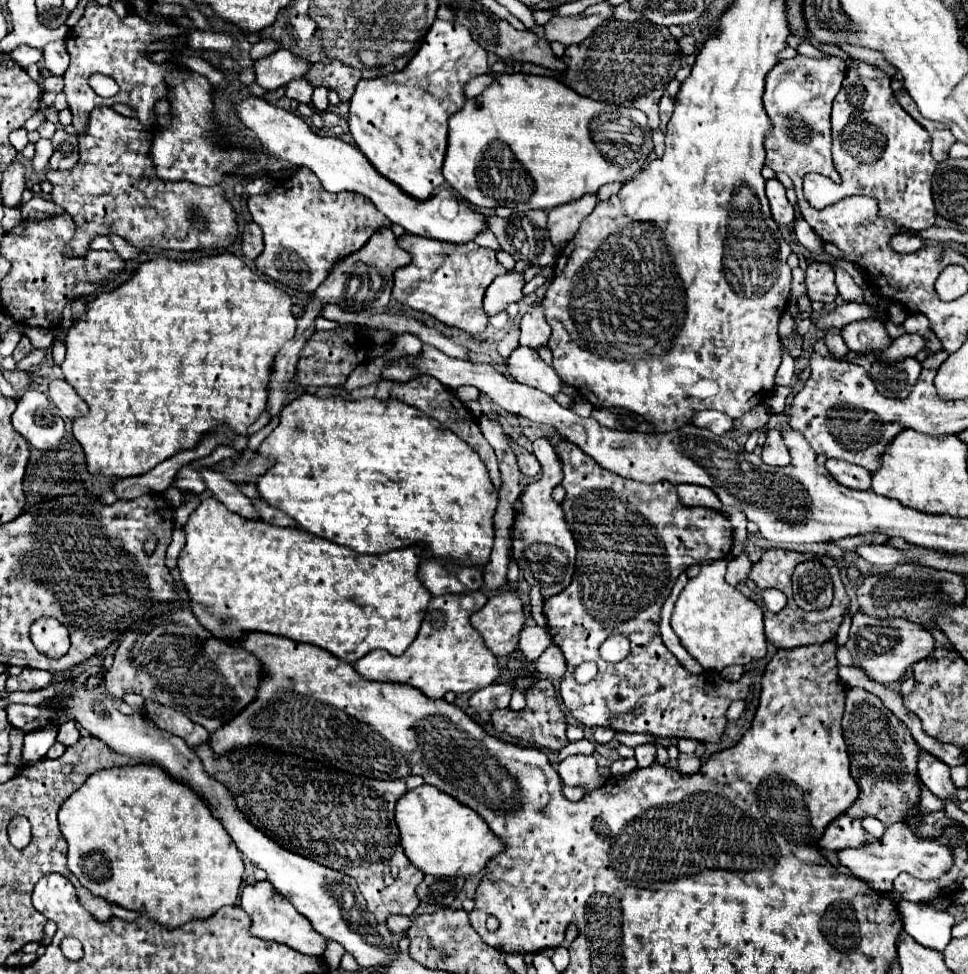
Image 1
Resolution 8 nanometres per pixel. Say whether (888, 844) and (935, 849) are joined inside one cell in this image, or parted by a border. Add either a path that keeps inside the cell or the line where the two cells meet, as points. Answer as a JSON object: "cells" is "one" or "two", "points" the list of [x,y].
{"cells":"one","points":[[911,848]]}

